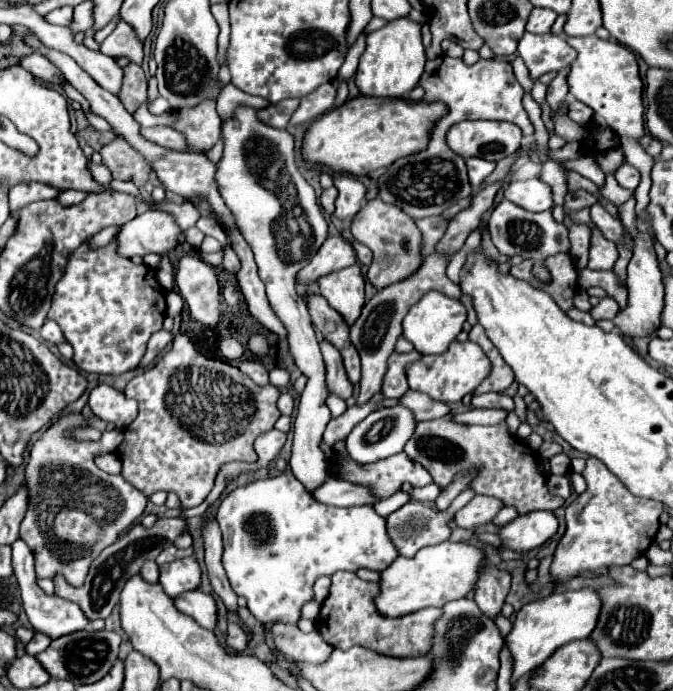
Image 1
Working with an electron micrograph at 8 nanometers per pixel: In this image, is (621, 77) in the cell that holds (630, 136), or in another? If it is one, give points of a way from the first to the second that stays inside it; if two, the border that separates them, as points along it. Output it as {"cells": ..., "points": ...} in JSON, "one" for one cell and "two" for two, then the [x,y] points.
{"cells":"one","points":[[627,130],[624,104]]}

